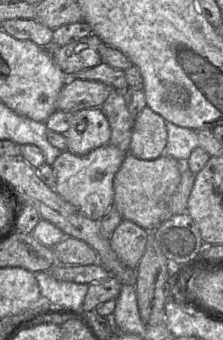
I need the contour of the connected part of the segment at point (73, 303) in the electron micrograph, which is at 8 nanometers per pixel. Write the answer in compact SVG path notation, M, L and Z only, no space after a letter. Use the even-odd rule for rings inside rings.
M47 271L33 272L43 301L81 310L89 284L54 279Z

